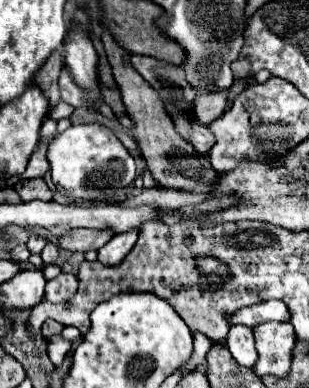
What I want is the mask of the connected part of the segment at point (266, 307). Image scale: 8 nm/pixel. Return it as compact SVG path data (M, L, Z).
M267 301L267 303L253 305L253 307L245 307L237 313L233 313L233 317L231 317L233 325L243 323L247 327L255 327L265 321L281 321L281 323L291 321L289 307L285 307L285 303L281 303L281 301Z

